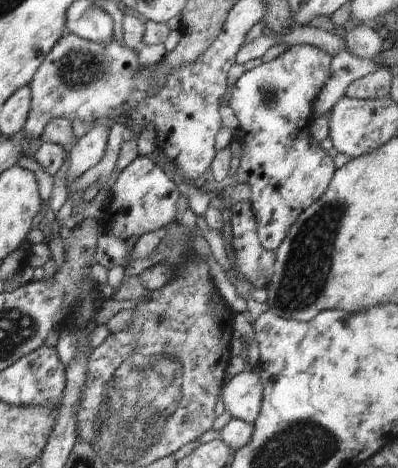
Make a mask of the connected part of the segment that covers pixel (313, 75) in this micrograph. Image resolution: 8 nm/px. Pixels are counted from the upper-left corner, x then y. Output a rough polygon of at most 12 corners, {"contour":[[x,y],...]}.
{"contour":[[295,44],[229,88],[258,238],[327,191],[309,133],[328,51]]}

